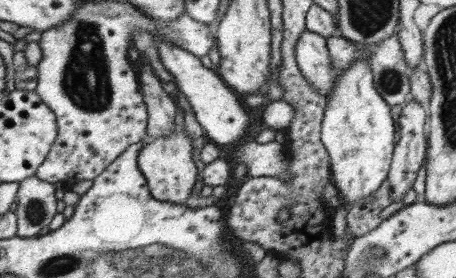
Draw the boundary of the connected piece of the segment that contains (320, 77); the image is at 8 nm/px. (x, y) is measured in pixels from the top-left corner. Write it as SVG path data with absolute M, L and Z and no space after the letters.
M304 29L295 46L296 62L314 88L328 99L340 71L330 66L326 38Z

